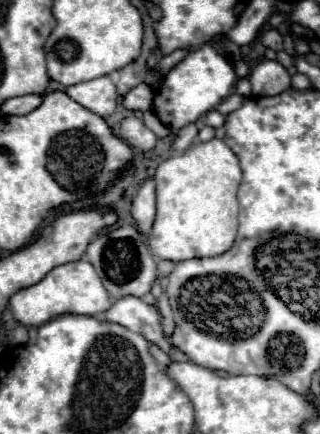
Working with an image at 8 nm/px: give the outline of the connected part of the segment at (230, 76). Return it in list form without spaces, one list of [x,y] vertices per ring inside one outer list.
[[[220,36],[206,42],[202,48],[192,50],[178,66],[174,66],[166,74],[160,88],[156,90],[152,112],[160,118],[160,122],[164,126],[168,124],[168,128],[172,132],[178,132],[182,126],[186,126],[190,122],[196,122],[204,112],[218,106],[234,90],[234,84],[236,84],[238,76],[234,72],[234,66],[230,62],[230,58],[220,56],[216,52],[214,40],[218,40],[218,38]]]

